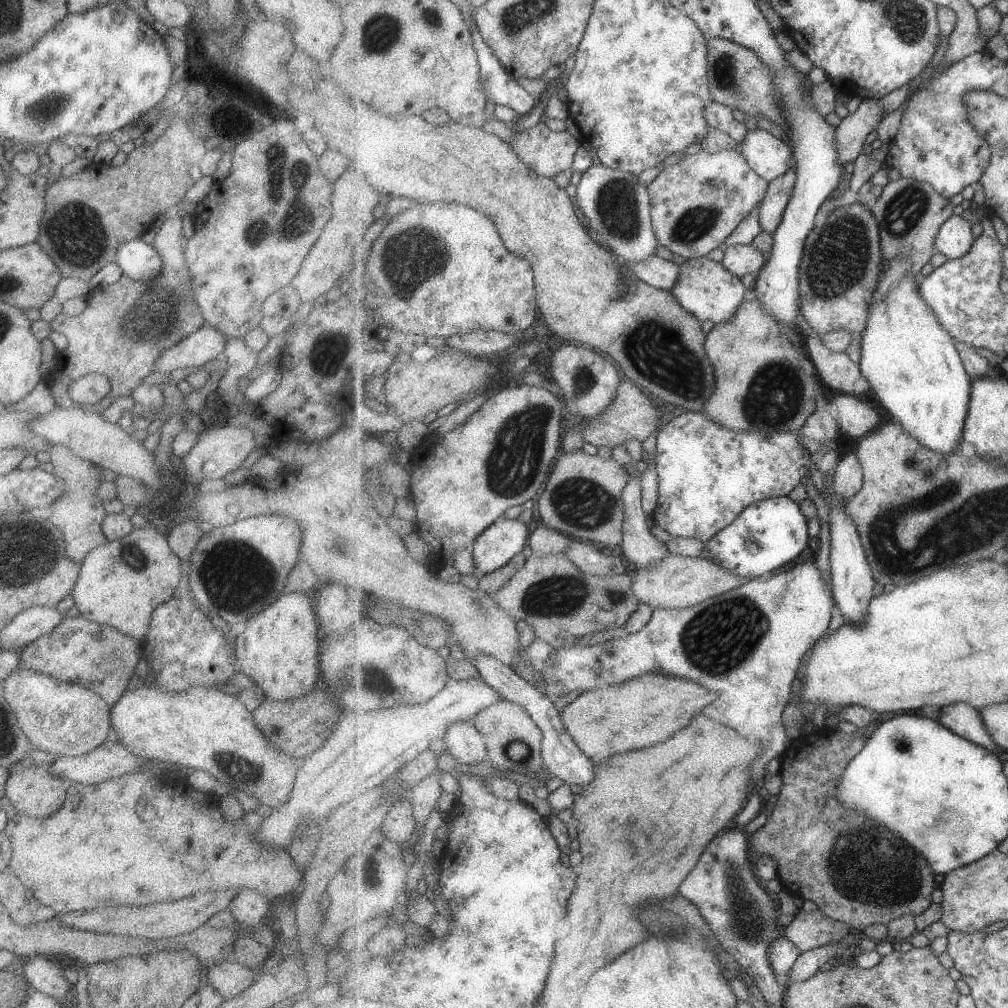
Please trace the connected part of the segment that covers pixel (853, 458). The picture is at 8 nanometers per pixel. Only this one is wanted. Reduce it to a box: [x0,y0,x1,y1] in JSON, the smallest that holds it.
[833,450,864,503]

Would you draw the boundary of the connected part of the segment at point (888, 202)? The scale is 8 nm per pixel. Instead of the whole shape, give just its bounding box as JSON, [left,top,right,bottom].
[873,176,956,274]

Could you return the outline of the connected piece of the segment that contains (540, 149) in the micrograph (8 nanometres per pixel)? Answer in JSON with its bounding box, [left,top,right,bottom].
[512,121,583,177]

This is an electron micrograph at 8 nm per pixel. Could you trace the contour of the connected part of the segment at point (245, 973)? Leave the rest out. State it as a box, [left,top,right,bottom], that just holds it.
[208,959,255,1001]

